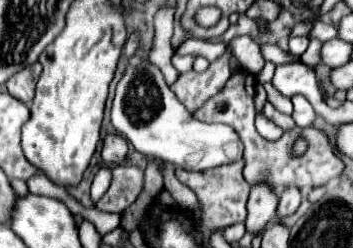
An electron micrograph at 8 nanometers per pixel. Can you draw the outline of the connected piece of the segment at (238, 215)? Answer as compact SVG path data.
M241 159L241 161L227 163L223 167L213 167L213 169L207 169L207 171L183 171L183 169L175 171L177 179L183 185L191 187L197 193L197 197L201 199L201 209L203 209L201 223L203 223L203 227L215 231L215 229L245 221L245 215L247 215L245 205L247 205L249 183L243 177L243 167L245 167L245 161Z

